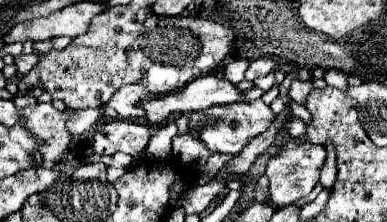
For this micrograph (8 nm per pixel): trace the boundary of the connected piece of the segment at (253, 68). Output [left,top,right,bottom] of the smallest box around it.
[245,58,275,80]

